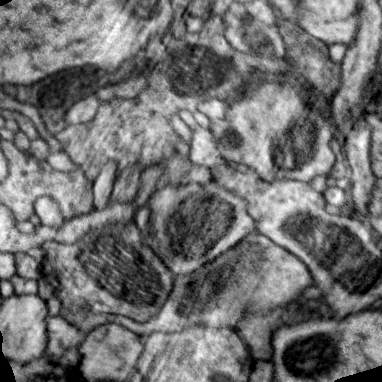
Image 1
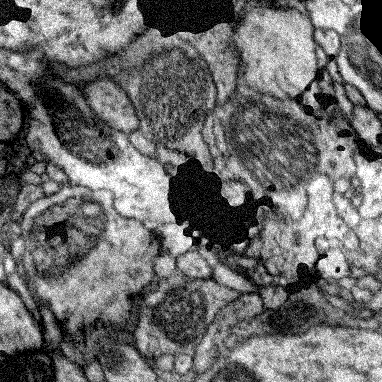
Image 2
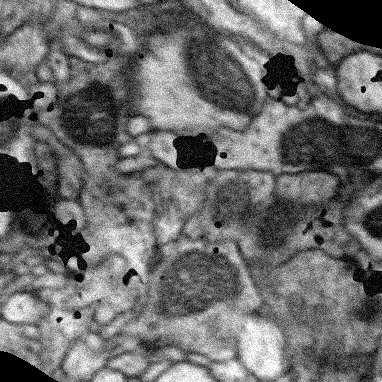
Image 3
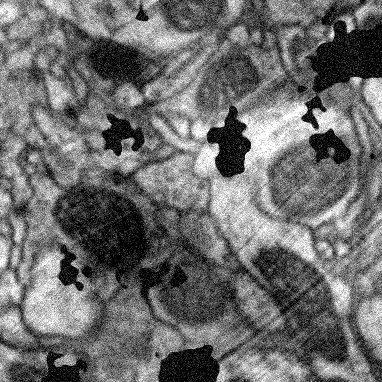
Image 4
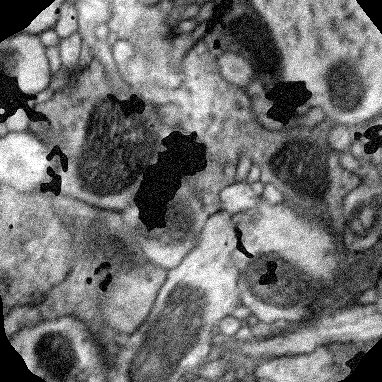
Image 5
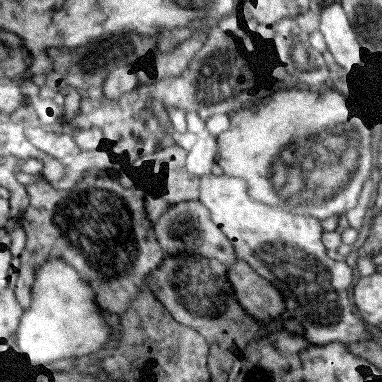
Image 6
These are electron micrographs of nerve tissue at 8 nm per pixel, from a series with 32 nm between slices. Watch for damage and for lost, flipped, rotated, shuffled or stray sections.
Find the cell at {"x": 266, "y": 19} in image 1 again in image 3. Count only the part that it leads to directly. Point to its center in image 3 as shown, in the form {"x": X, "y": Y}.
{"x": 90, "y": 14}

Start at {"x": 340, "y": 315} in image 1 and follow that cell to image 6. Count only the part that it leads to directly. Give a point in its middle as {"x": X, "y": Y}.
{"x": 282, "y": 249}

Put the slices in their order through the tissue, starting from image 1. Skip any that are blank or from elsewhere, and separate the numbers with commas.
1, 5, 3, 6, 4, 2

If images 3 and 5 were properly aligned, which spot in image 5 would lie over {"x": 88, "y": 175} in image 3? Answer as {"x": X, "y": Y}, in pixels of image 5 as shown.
{"x": 258, "y": 124}

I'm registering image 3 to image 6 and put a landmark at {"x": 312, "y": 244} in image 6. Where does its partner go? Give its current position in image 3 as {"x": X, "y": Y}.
{"x": 289, "y": 114}

